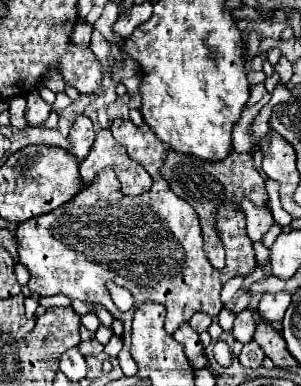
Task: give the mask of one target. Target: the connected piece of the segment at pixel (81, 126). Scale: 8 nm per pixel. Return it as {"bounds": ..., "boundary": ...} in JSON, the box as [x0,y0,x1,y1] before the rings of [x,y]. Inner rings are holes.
{"bounds":[69,114,97,162],"boundary":[[[83,114],[77,116],[77,120],[73,122],[73,128],[69,132],[69,142],[71,142],[71,154],[79,162],[83,162],[85,156],[89,154],[95,134],[97,134],[97,130],[95,130],[93,122],[87,116],[83,116]]]}

